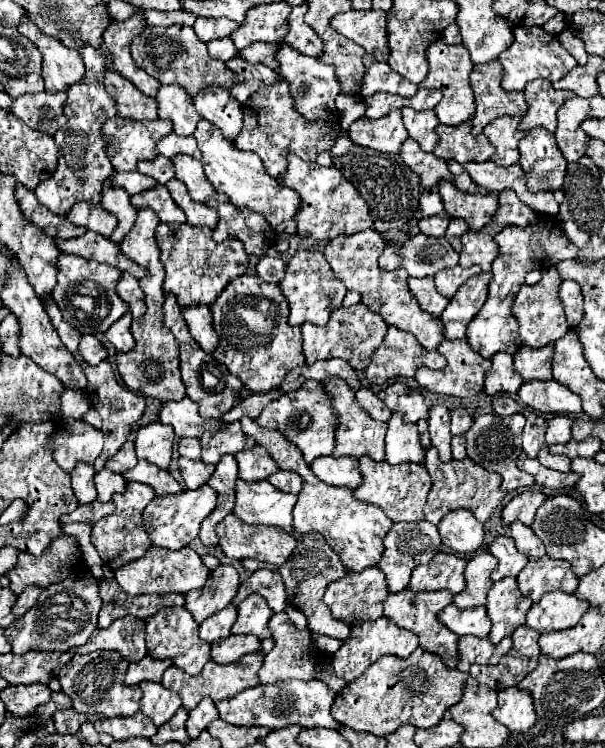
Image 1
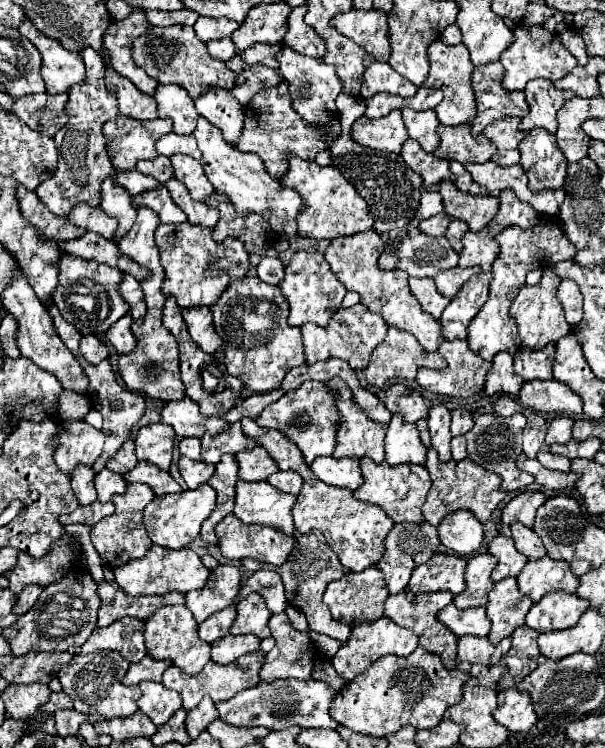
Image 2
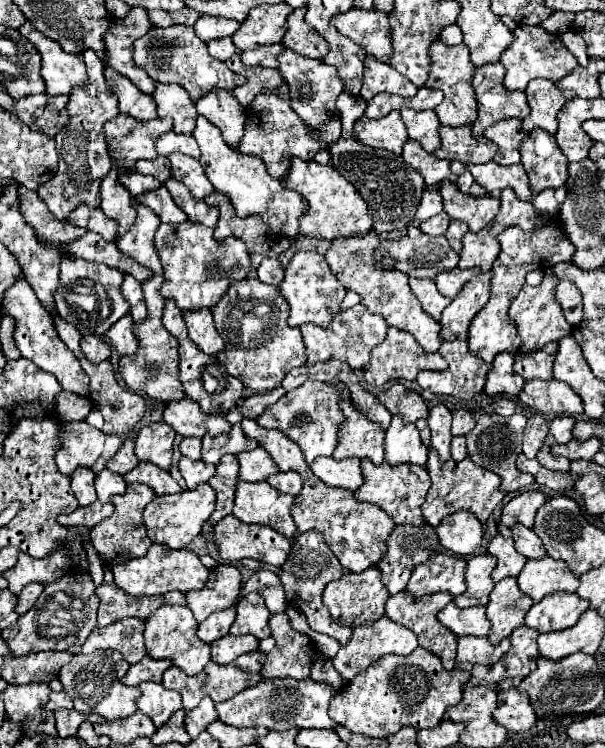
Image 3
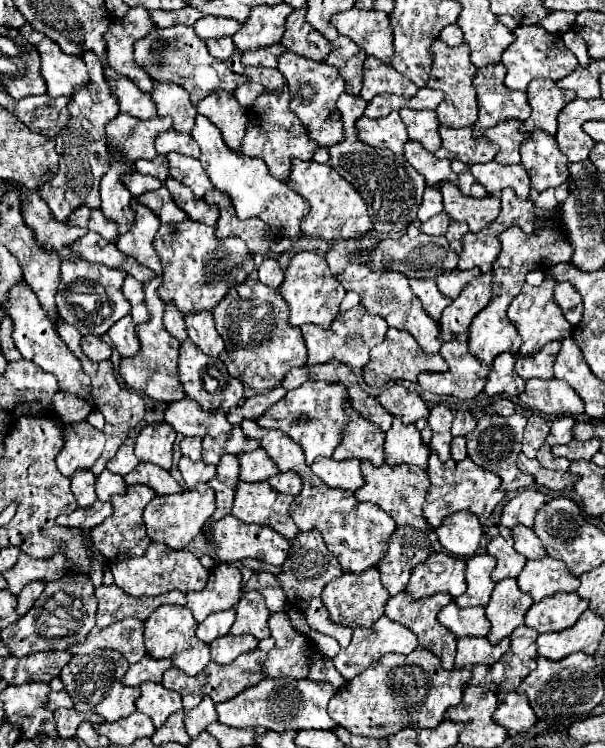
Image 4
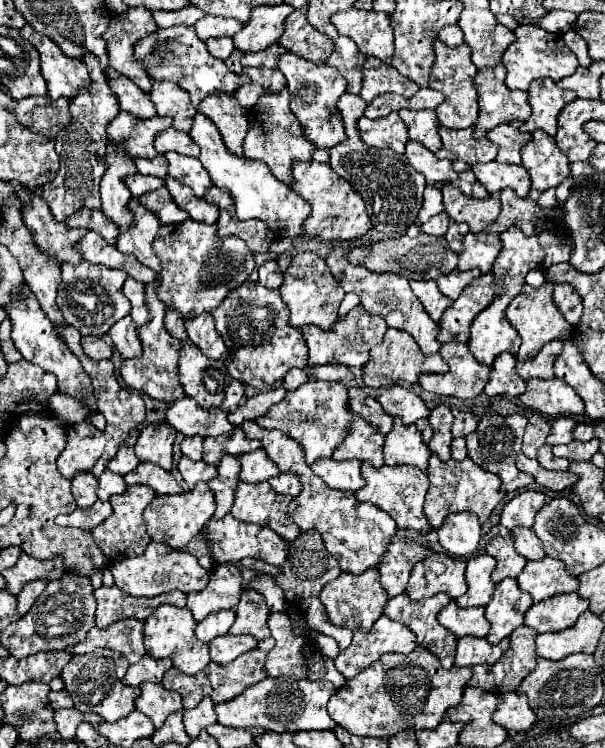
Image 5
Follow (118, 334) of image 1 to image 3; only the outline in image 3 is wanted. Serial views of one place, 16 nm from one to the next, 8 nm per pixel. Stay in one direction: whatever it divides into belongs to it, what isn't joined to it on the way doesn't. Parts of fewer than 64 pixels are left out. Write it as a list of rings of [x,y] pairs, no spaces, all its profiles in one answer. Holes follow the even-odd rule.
[[[126,314],[124,318],[120,318],[120,320],[106,332],[106,338],[108,338],[110,344],[118,350],[120,356],[126,356],[126,354],[136,352],[138,340],[136,340],[136,336],[132,334],[132,324],[134,324],[134,320],[130,318],[130,314]]]

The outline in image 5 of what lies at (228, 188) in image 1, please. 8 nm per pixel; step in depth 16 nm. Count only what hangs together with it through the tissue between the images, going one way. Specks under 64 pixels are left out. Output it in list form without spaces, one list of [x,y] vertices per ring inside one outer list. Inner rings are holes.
[[[196,114],[190,136],[202,150],[200,162],[206,168],[206,172],[210,174],[212,184],[220,190],[226,190],[232,196],[234,206],[236,206],[236,214],[238,214],[240,220],[258,218],[258,220],[266,222],[270,226],[270,230],[280,238],[284,238],[284,236],[294,238],[294,236],[302,234],[302,222],[306,220],[306,216],[310,212],[308,202],[302,200],[284,182],[276,180],[262,160],[252,160],[252,158],[246,158],[246,156],[232,154],[226,148],[226,144],[222,142],[222,136],[220,136],[218,128],[204,114]]]

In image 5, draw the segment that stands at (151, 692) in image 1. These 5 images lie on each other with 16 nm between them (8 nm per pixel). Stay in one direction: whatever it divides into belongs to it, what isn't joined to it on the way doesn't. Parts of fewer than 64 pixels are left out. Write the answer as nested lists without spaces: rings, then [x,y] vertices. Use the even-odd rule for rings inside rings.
[[[144,682],[140,684],[140,690],[142,694],[136,698],[136,708],[150,716],[156,728],[160,728],[172,712],[182,710],[182,696],[172,690],[166,690],[162,684]]]

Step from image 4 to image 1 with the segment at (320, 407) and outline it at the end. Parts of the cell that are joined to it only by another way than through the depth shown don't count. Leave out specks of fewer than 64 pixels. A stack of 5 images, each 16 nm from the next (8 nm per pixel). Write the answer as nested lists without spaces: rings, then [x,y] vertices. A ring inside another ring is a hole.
[[[306,380],[298,392],[290,392],[268,404],[256,422],[264,428],[274,428],[284,434],[304,456],[306,464],[312,464],[318,456],[330,456],[334,450],[334,414],[332,404],[326,398],[322,384],[318,380]]]

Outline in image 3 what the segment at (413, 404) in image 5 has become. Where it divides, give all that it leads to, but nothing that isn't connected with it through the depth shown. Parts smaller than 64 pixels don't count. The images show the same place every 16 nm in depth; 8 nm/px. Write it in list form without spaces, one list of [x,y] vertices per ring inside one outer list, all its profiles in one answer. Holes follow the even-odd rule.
[[[392,384],[386,392],[378,394],[378,400],[392,412],[402,416],[404,422],[416,422],[420,418],[428,418],[428,406],[422,396],[404,384]]]

